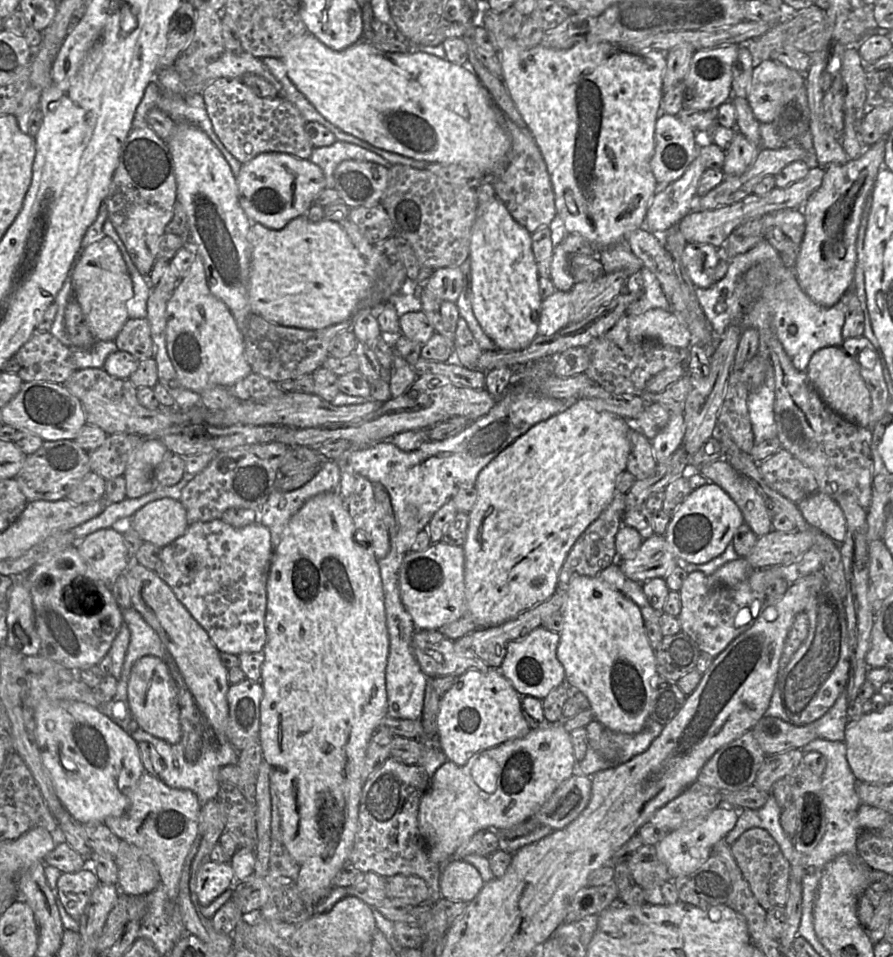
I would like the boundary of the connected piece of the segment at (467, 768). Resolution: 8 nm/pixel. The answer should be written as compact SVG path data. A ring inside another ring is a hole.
M562 722L545 723L538 729L531 730L525 737L503 743L501 745L480 751L471 756L465 765L457 765L447 760L442 764L430 778L429 787L423 794L418 811L418 829L422 836L428 856L434 863L440 864L452 855L462 844L467 842L476 832L481 829L503 829L520 824L531 819L537 810L549 799L553 792L572 775L578 762L575 759L570 733L564 728Z

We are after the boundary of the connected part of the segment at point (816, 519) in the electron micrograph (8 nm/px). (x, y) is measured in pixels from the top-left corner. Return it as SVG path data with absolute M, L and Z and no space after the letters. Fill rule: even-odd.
M817 491L797 503L797 507L813 529L826 534L836 543L845 541L845 516L841 507L829 495Z

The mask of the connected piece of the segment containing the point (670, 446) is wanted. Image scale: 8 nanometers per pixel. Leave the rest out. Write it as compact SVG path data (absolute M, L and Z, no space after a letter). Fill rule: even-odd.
M671 413L666 427L651 440L657 464L666 462L682 443L685 433L684 413Z

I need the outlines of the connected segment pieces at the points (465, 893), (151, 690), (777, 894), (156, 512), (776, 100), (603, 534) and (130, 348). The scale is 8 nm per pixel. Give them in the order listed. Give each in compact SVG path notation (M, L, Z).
M464 859L450 862L439 877L441 896L453 901L472 901L483 885L484 881L477 868Z
M147 655L134 663L128 679L127 700L139 728L169 744L177 744L181 741L177 688L162 659Z
M755 827L743 832L731 845L731 852L751 891L765 910L786 904L790 864L784 857L777 842L765 829Z
M172 498L149 502L128 521L143 541L159 548L182 536L188 527L185 508L179 500Z
M765 60L753 67L747 100L760 123L773 123L781 108L805 86L801 74L774 60Z
M616 493L598 518L577 538L559 573L559 589L563 589L573 575L595 577L602 570L617 562L615 538L621 525L623 525L623 516L626 512L624 499L625 495Z
M129 318L114 340L118 350L126 351L139 360L153 358L155 345L147 318Z

